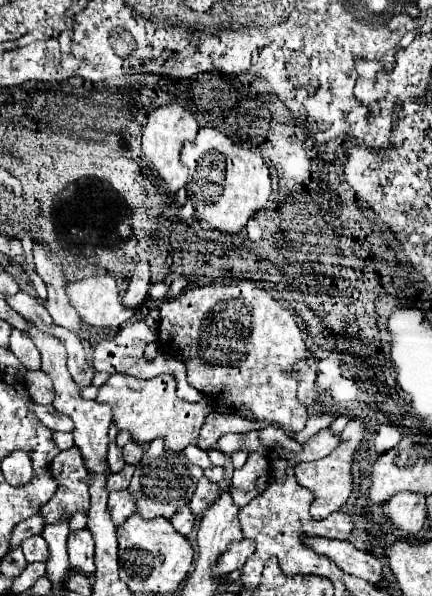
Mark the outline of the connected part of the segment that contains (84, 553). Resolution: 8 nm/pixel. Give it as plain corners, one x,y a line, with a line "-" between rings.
80,529
78,533
70,533
68,537
68,553
70,553
70,565
78,567
86,577
94,573
94,541
92,533
88,529

